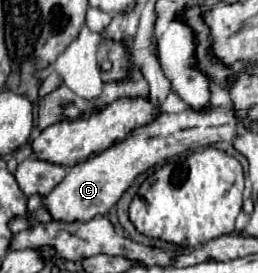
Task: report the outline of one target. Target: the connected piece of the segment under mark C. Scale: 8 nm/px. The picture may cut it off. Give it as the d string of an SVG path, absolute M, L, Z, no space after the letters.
M212 107L210 111L194 111L186 109L184 113L162 113L156 121L150 125L138 127L132 135L128 135L122 143L112 145L110 149L102 151L100 155L94 155L86 159L84 163L78 163L70 169L70 173L62 179L60 185L56 185L48 195L44 195L42 205L52 215L54 221L90 221L96 215L108 213L112 205L122 197L122 193L134 183L134 179L176 157L186 151L194 151L196 147L206 147L218 141L232 141L238 135L238 129L242 123L232 115L232 107L226 111L220 107Z

